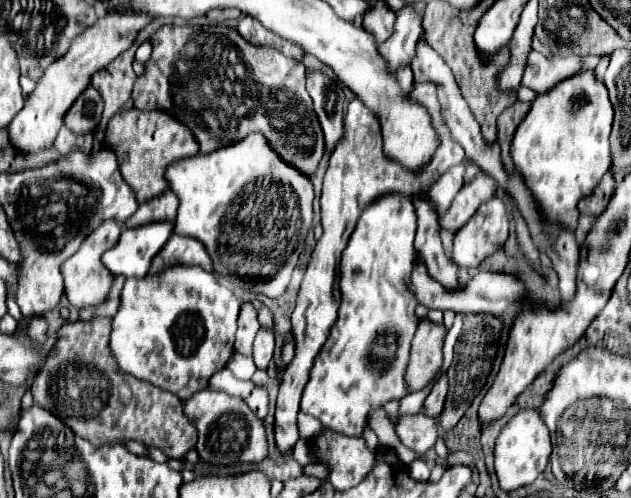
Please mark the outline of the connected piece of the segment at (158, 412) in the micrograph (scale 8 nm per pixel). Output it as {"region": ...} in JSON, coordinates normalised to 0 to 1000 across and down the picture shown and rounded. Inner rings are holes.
{"region":[[[147,639],[141,647],[122,643],[94,663],[94,683],[84,695],[74,731],[62,743],[49,771],[49,787],[59,811],[87,827],[87,835],[103,839],[100,847],[128,880],[147,896],[182,892],[195,884],[220,884],[230,896],[258,904],[268,920],[290,920],[312,892],[312,859],[296,843],[290,827],[290,807],[271,787],[246,779],[239,767],[220,763],[195,747],[173,699],[176,679],[176,639]]]}

